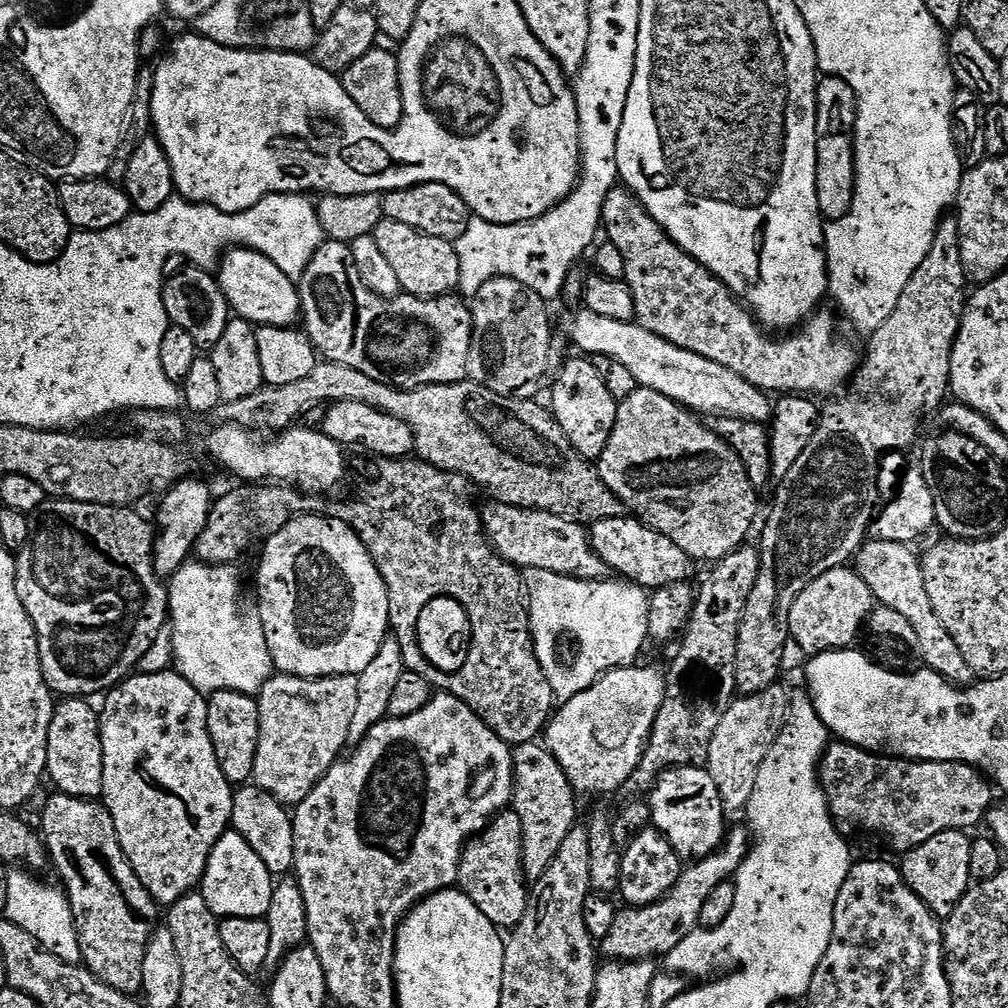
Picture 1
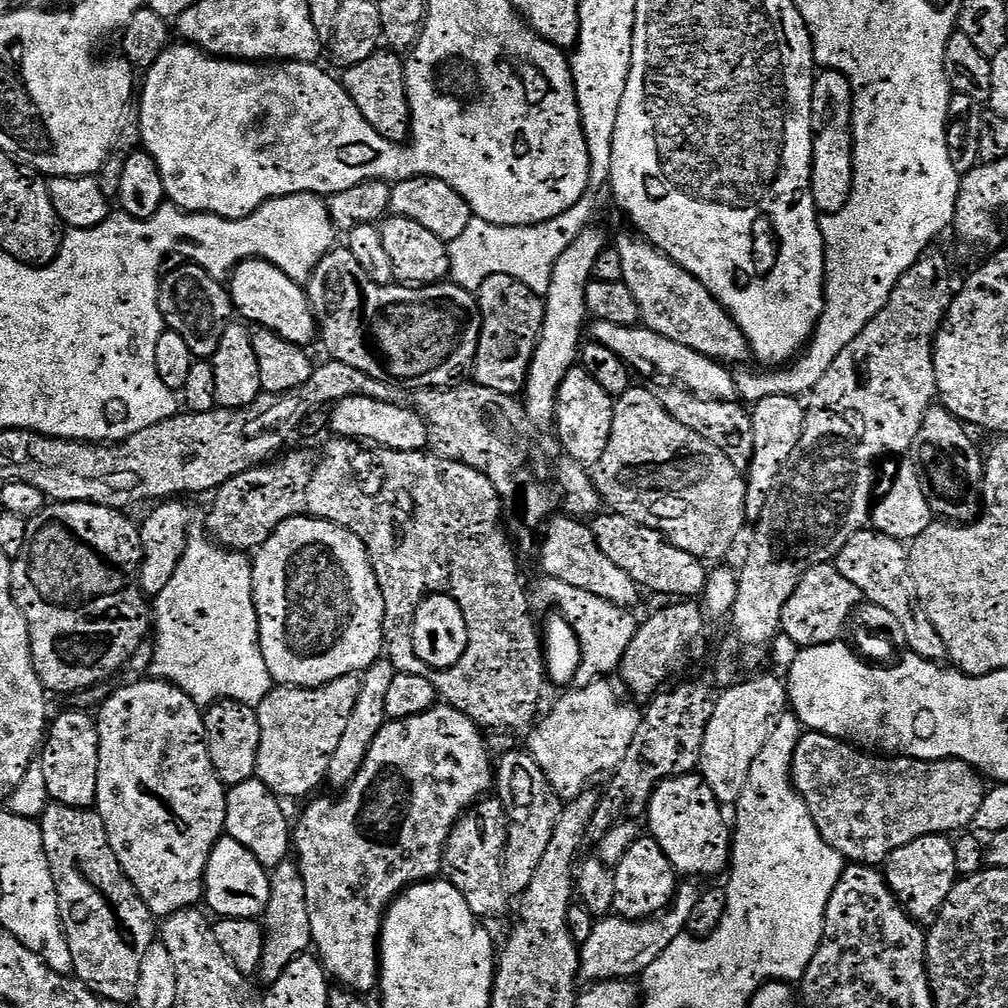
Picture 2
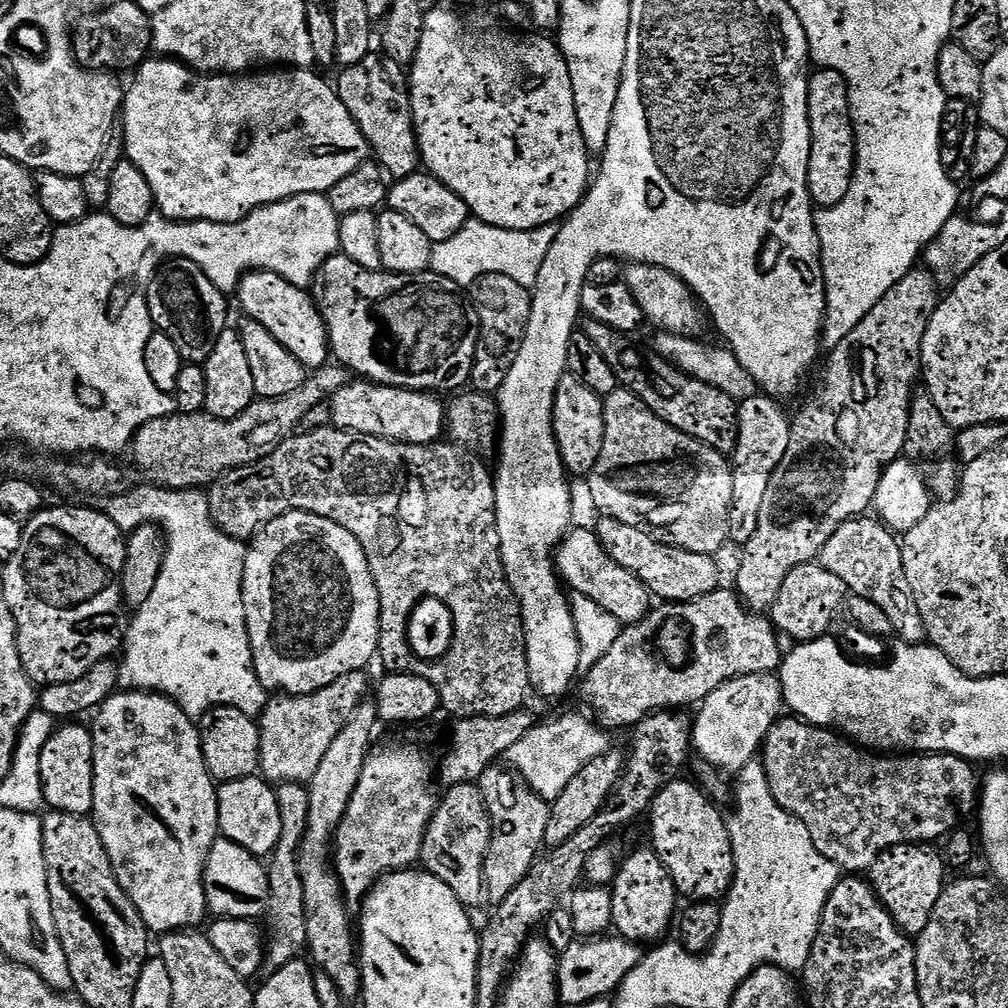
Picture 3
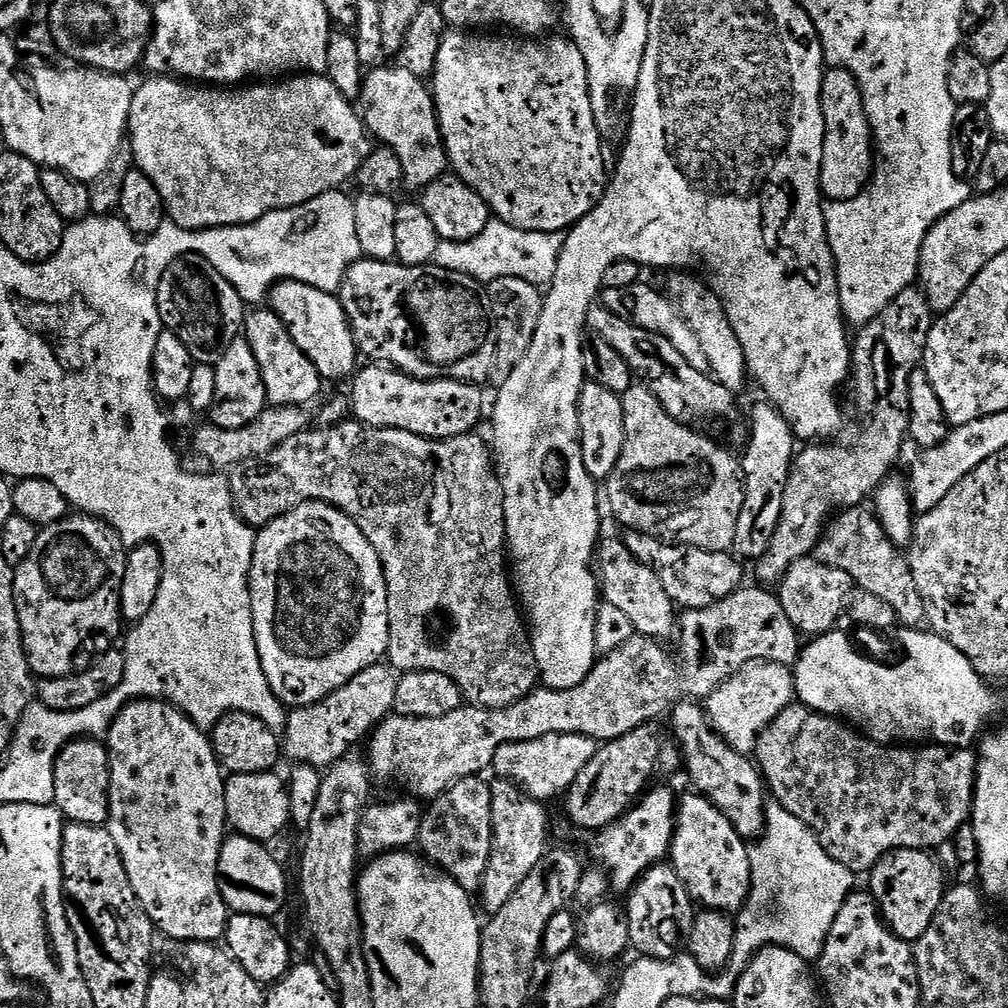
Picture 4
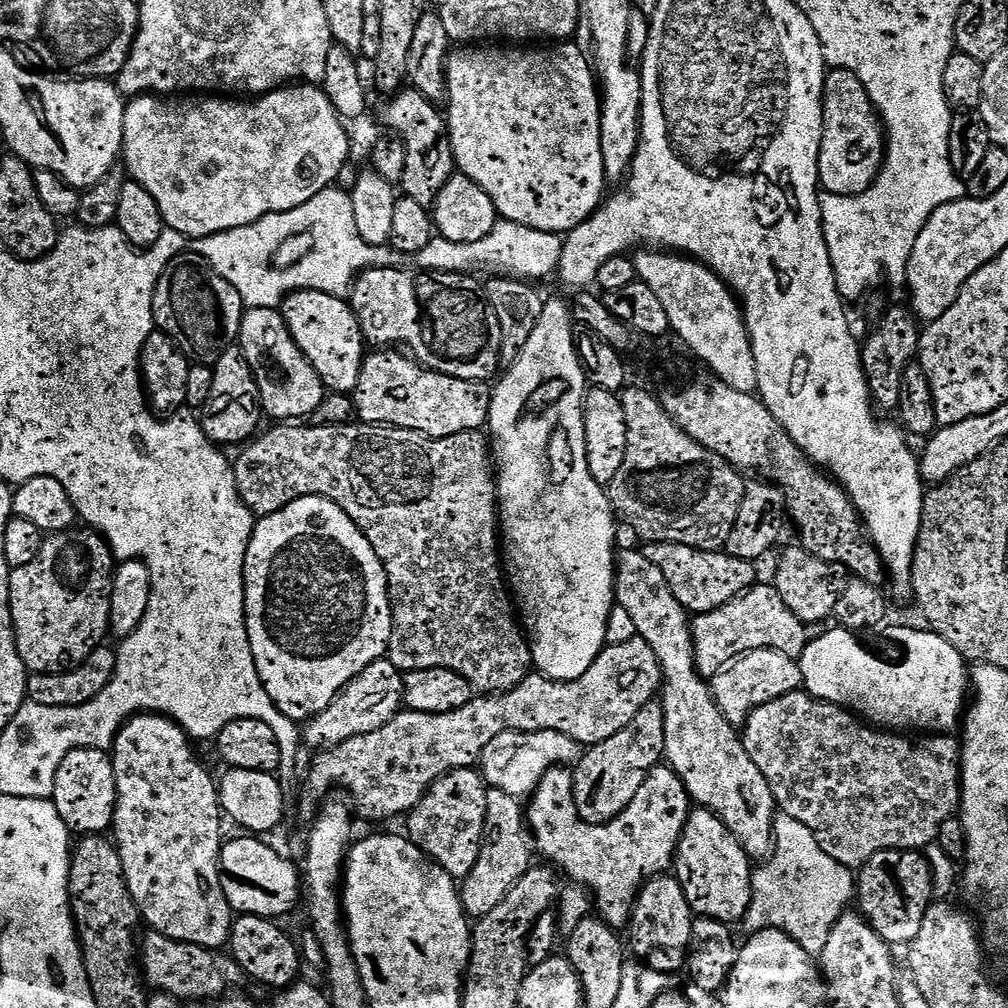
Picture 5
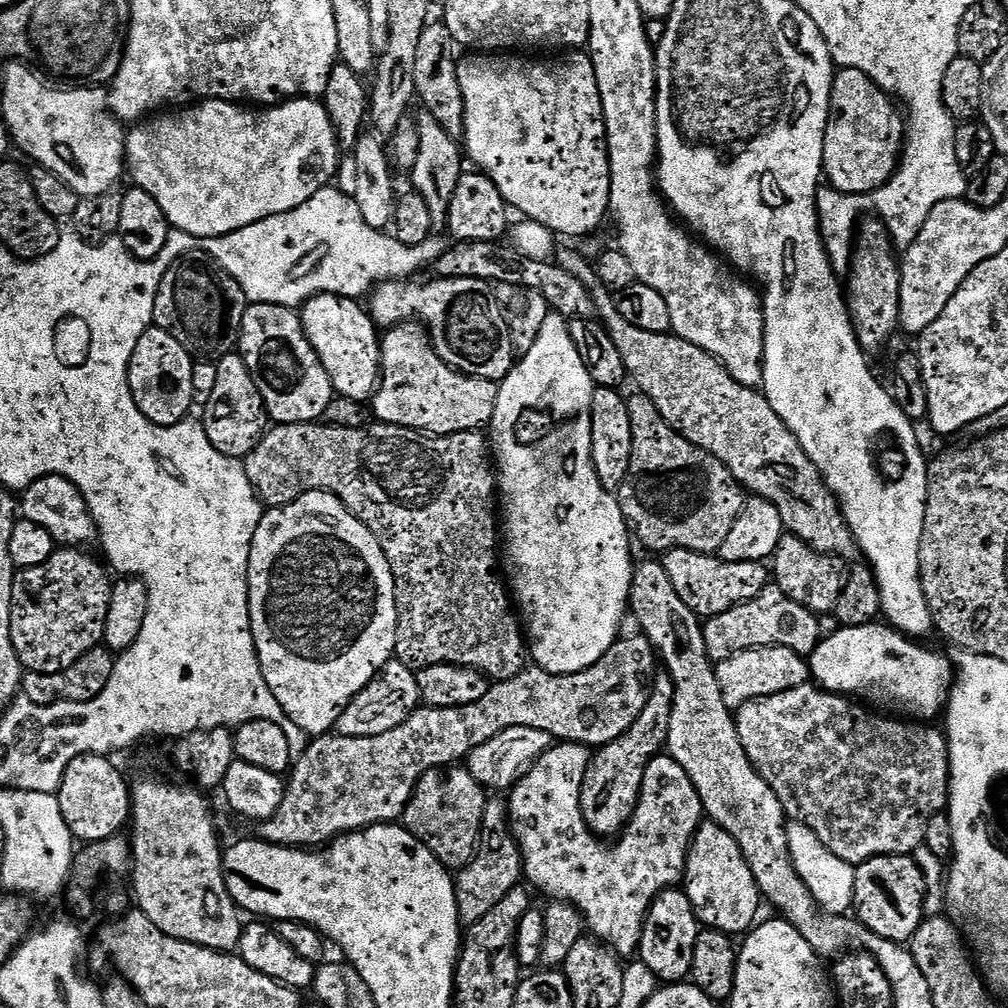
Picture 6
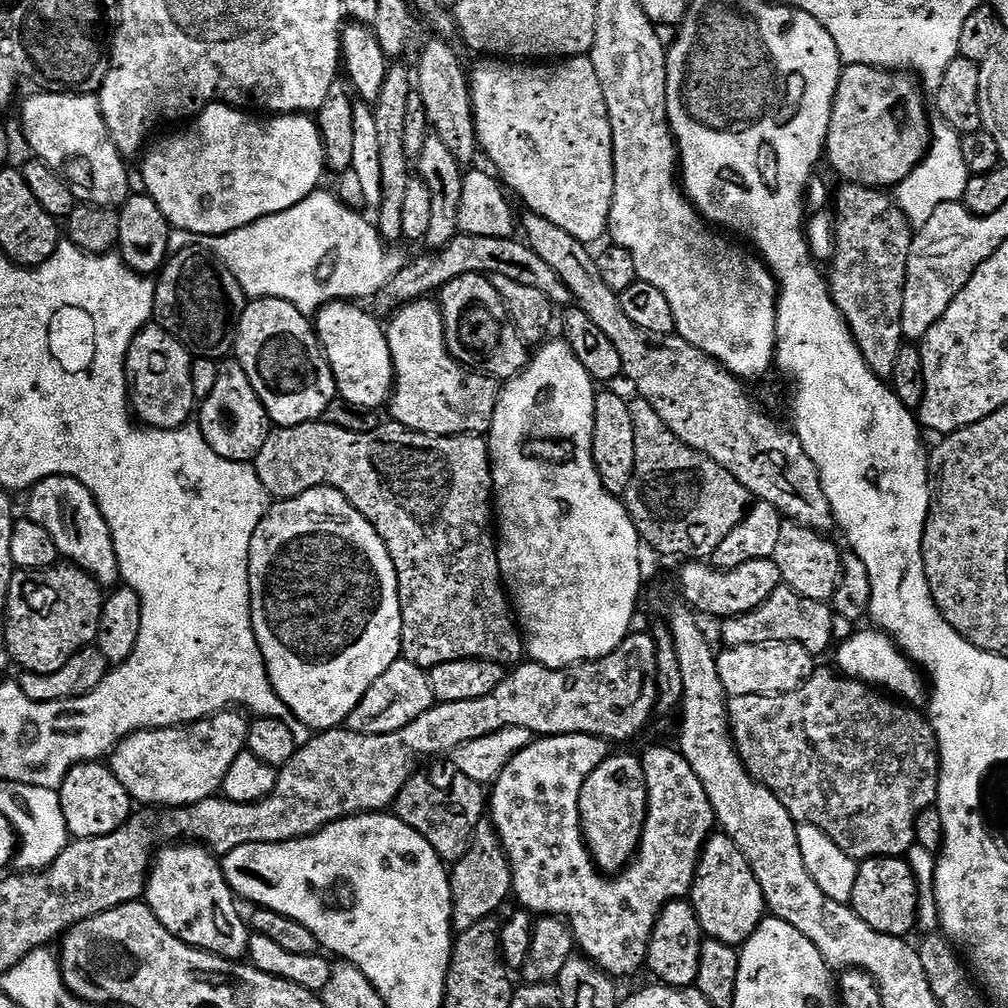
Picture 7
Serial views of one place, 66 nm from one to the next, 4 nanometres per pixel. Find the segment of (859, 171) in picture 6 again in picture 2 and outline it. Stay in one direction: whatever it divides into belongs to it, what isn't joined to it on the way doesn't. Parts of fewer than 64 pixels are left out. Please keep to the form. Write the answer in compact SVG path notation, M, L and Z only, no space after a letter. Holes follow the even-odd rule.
M824 70L814 82L812 95L812 193L817 213L831 214L842 210L852 193L852 87L847 76Z

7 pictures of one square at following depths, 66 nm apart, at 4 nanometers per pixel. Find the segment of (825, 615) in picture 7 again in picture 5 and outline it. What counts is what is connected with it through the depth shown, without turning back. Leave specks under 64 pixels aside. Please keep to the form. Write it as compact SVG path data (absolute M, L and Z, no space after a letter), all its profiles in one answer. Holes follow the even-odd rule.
M763 582L753 584L748 591L718 610L699 613L693 619L692 625L696 666L705 678L715 676L739 656L763 648L778 650L787 656L799 658L810 639L809 625L803 624L794 614L794 610L790 610L790 606L782 602L776 587Z

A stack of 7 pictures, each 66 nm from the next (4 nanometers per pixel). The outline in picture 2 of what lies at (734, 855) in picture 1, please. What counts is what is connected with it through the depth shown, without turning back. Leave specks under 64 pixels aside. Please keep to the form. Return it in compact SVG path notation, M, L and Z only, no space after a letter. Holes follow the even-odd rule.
M684 882L677 887L671 904L657 916L649 916L647 920L622 920L615 914L609 914L595 921L592 933L579 945L580 966L578 976L581 981L599 982L601 980L631 981L631 976L643 977L644 971L651 963L658 960L662 950L670 946L679 936L685 935L690 913L701 894L695 883Z

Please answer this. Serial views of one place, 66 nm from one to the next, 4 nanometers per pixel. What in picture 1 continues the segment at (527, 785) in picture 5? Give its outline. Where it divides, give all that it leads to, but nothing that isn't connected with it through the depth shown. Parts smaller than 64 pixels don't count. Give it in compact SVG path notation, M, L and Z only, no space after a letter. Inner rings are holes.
M636 667L611 668L586 690L563 701L542 733L543 747L556 759L577 793L616 792L636 771L666 691L666 676L661 669Z

